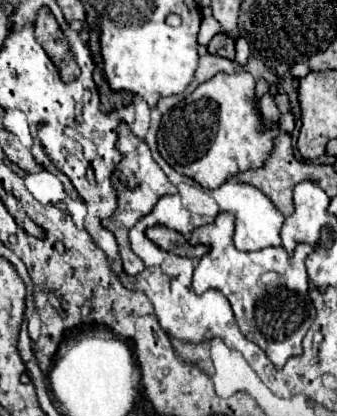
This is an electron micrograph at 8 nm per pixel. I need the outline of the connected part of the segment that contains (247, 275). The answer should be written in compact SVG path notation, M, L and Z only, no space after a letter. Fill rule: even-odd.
M221 212L215 218L215 222L205 224L205 226L197 228L191 234L191 238L189 238L191 244L207 244L209 246L209 252L199 260L199 264L197 264L195 272L193 272L193 288L195 288L197 294L201 294L201 292L205 292L209 288L221 290L227 296L227 300L231 302L231 306L233 306L233 312L235 312L235 318L237 318L237 324L239 324L241 332L267 354L267 358L273 362L275 368L283 368L283 364L291 356L301 354L301 340L307 334L309 326L313 324L315 306L313 306L313 302L309 298L309 278L307 278L307 270L305 270L305 258L307 258L307 254L313 248L309 244L297 244L293 256L289 256L283 246L277 246L277 248L269 246L269 248L257 250L257 252L241 252L239 244L235 244L235 232L233 236L233 230L235 230L233 214ZM267 272L279 274L279 280L277 280L275 286L265 286L261 282L261 276L267 274Z

